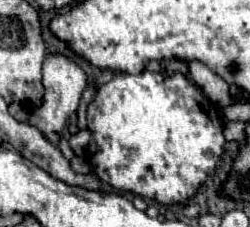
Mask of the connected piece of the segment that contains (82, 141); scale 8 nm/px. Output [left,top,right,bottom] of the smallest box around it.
[69,129,91,154]

